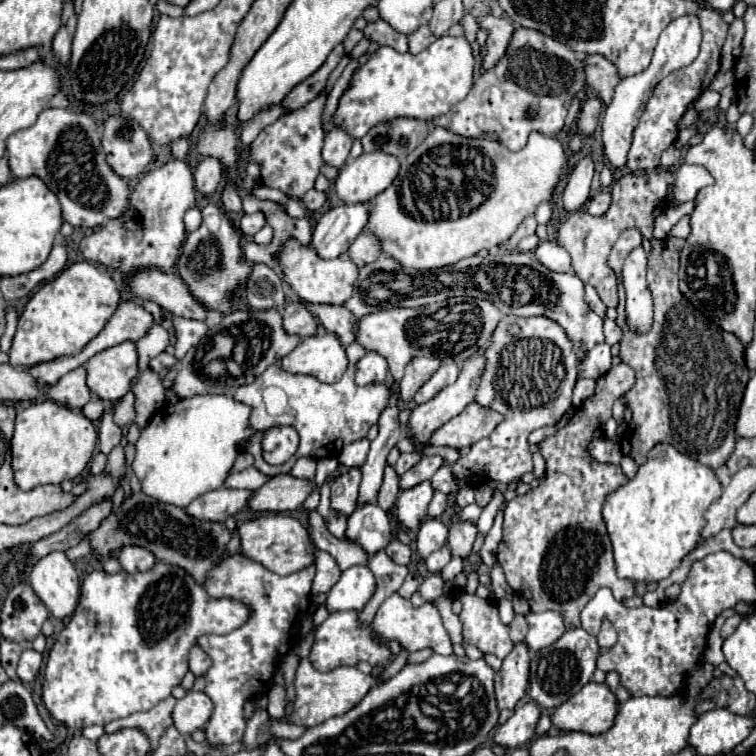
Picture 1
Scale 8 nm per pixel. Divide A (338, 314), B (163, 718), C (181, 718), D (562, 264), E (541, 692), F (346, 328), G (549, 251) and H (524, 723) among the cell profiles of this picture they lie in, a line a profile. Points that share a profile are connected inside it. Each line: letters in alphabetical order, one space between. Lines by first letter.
A F
B
C
D G
E
H

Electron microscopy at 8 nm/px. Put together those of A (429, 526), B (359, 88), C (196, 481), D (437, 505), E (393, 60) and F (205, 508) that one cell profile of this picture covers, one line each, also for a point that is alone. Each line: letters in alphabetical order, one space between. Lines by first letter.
A
B E
C
D
F

